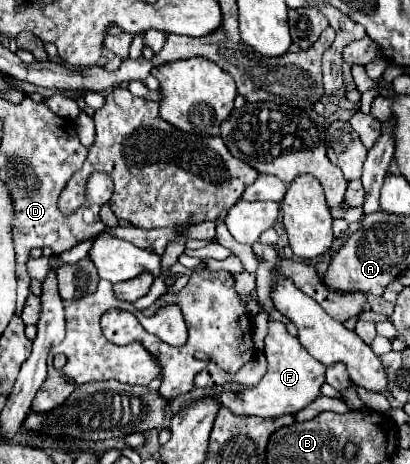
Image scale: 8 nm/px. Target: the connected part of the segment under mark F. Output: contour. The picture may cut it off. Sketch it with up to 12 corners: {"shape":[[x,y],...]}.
{"shape":[[269,321],[267,373],[223,391],[233,415],[281,417],[321,395],[325,365]]}

